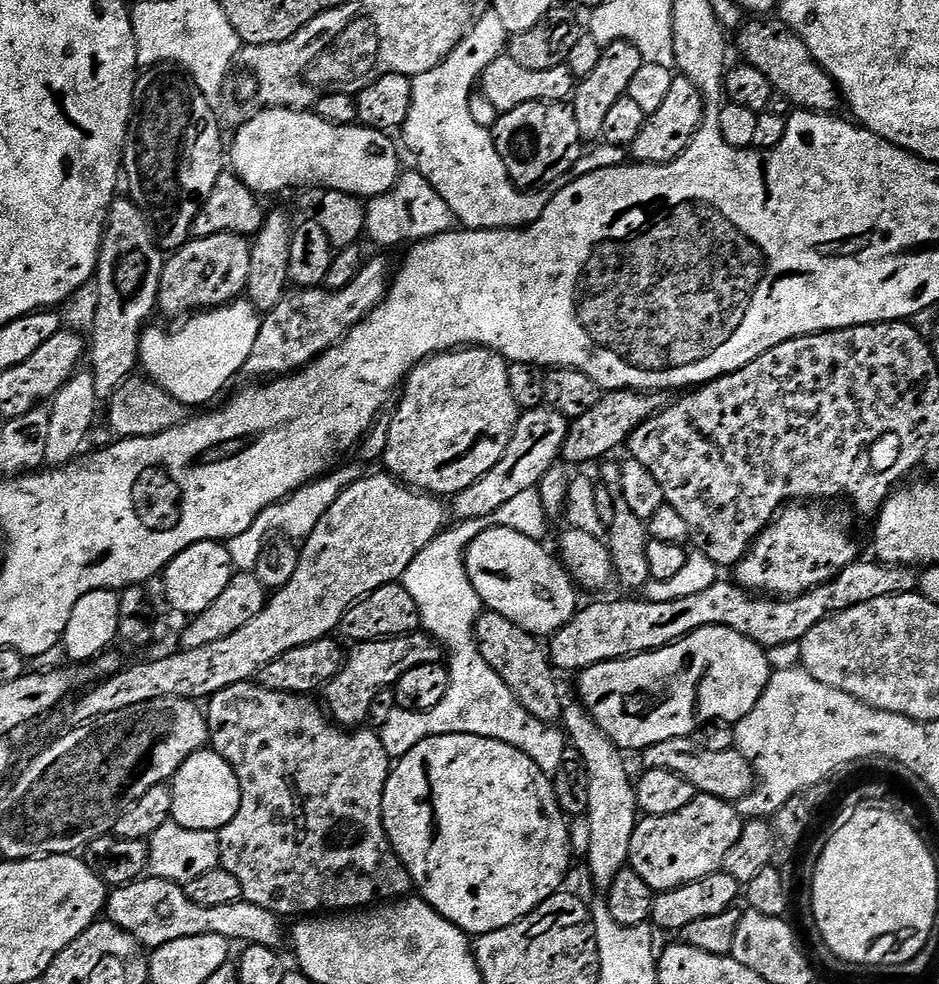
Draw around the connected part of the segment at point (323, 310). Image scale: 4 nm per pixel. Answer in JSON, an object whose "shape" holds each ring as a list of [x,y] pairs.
{"shape":[[[370,259],[360,269],[360,273],[349,285],[341,289],[331,291],[327,287],[319,286],[289,291],[282,297],[276,306],[266,312],[261,319],[258,339],[254,341],[254,350],[250,350],[250,358],[246,358],[243,375],[253,376],[251,379],[256,382],[264,382],[269,378],[279,378],[300,371],[307,364],[317,360],[323,352],[330,350],[334,345],[340,343],[349,330],[356,324],[361,324],[365,316],[369,316],[377,306],[382,303],[388,294],[390,283],[390,268],[384,260]]]}

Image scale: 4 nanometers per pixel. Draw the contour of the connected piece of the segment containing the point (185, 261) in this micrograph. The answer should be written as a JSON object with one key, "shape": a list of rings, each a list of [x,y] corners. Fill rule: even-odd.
{"shape":[[[229,232],[189,239],[169,255],[172,257],[168,261],[163,261],[160,270],[159,311],[169,312],[172,316],[181,315],[180,317],[183,317],[185,314],[192,314],[197,310],[211,310],[231,304],[233,300],[243,297],[250,278],[251,253],[251,243],[245,237],[235,236]]]}

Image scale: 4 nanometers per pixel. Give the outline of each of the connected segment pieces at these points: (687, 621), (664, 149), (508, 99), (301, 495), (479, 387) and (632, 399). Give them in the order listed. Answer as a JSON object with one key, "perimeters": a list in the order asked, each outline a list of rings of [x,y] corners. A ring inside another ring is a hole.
{"perimeters":[[[[857,559],[855,564],[846,566],[833,580],[818,586],[812,592],[791,598],[761,598],[749,594],[735,583],[718,582],[710,586],[710,590],[702,590],[702,594],[690,594],[690,598],[678,598],[670,602],[641,598],[612,600],[609,604],[581,607],[572,621],[559,628],[547,641],[548,659],[553,669],[561,673],[579,674],[584,669],[607,660],[622,660],[625,656],[637,656],[664,648],[706,626],[732,628],[765,650],[780,648],[783,644],[796,646],[807,632],[814,630],[814,626],[818,626],[818,622],[827,616],[833,616],[836,612],[858,606],[862,602],[870,602],[870,598],[917,591],[918,576],[917,573],[912,573],[915,571],[911,567],[864,559]]],[[[676,74],[662,106],[646,116],[638,138],[634,138],[630,145],[631,159],[642,164],[669,164],[678,159],[685,150],[691,148],[692,139],[704,123],[704,108],[706,109],[704,93],[698,90],[696,83],[689,76]]],[[[628,40],[614,41],[602,48],[598,66],[594,66],[594,70],[590,70],[590,74],[578,83],[577,77],[572,75],[567,63],[556,64],[554,70],[526,70],[526,66],[518,66],[518,62],[514,62],[511,56],[505,54],[494,62],[490,62],[490,66],[486,66],[478,84],[481,89],[484,87],[485,98],[496,107],[497,113],[509,112],[514,110],[514,106],[522,106],[526,102],[567,101],[572,87],[580,84],[572,100],[570,99],[574,118],[578,118],[578,134],[581,141],[599,141],[604,135],[606,117],[614,106],[614,102],[628,95],[628,87],[634,79],[634,74],[638,73],[645,62],[636,44]]],[[[346,466],[337,470],[335,469],[328,475],[305,484],[298,491],[289,495],[287,499],[271,504],[266,510],[260,512],[248,530],[227,541],[226,547],[231,556],[233,567],[240,572],[255,571],[259,553],[270,537],[283,536],[290,540],[307,539],[314,527],[321,521],[322,515],[326,514],[326,510],[334,504],[345,489],[359,481],[362,475],[362,470],[356,466]]],[[[465,346],[459,350],[441,352],[428,357],[427,360],[420,361],[420,363],[408,373],[402,385],[404,397],[401,398],[400,405],[397,406],[396,413],[392,416],[392,421],[387,421],[386,424],[388,441],[386,442],[386,450],[382,457],[382,464],[388,467],[385,469],[387,469],[392,476],[403,481],[405,485],[422,492],[435,494],[440,498],[445,498],[444,496],[449,496],[449,498],[455,497],[457,494],[465,492],[478,478],[482,478],[482,474],[486,474],[494,467],[498,462],[498,458],[502,458],[502,454],[506,450],[506,446],[510,442],[510,438],[516,429],[516,423],[518,423],[522,415],[522,409],[514,402],[514,394],[510,394],[508,365],[509,361],[505,360],[500,353],[492,351],[491,348],[482,348],[479,346]]],[[[608,390],[586,414],[575,417],[568,425],[568,437],[564,443],[563,459],[572,464],[588,464],[600,460],[619,444],[627,445],[634,430],[656,415],[658,403],[644,390]]]]}

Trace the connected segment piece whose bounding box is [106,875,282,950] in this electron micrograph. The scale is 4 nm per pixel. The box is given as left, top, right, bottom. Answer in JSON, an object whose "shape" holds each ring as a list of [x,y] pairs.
{"shape":[[[153,875],[113,887],[108,894],[106,916],[115,927],[148,950],[155,950],[178,938],[194,938],[202,934],[218,934],[229,942],[245,940],[248,944],[276,944],[280,940],[282,924],[281,917],[247,902],[198,906],[188,899],[187,891],[181,885]]]}

